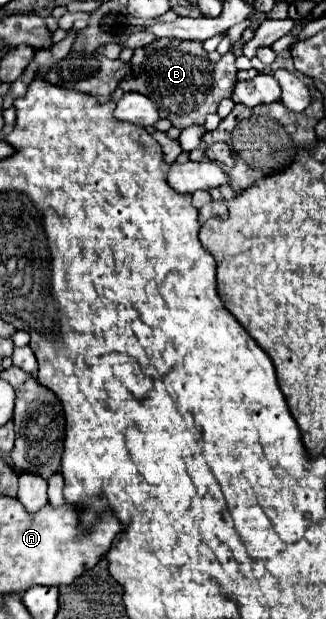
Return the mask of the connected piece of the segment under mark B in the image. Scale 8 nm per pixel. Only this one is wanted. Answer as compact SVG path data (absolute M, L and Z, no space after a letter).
M157 38L153 46L135 50L131 64L133 64L131 78L127 78L127 82L121 82L119 86L125 92L139 92L151 98L161 118L171 120L171 124L181 130L193 124L205 124L205 116L217 112L219 102L223 98L229 98L237 84L233 52L227 52L223 60L215 64L207 58L207 52L197 40Z

